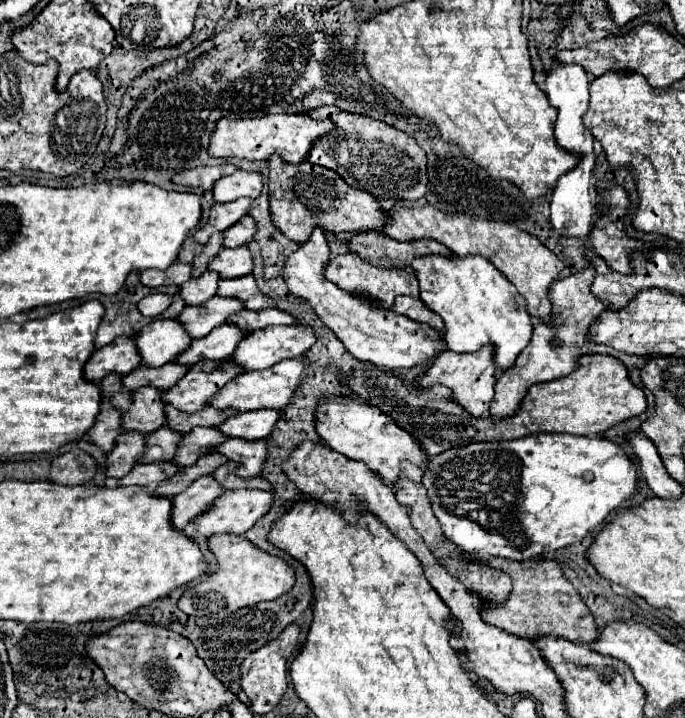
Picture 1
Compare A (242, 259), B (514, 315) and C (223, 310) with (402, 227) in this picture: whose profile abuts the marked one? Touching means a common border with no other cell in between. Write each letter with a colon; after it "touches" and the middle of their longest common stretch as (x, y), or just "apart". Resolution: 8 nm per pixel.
A: apart
B: touches (503, 276)
C: apart

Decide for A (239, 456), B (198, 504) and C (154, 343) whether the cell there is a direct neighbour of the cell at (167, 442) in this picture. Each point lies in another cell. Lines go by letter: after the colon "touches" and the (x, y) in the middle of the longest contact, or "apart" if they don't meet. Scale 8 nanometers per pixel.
A: apart
B: apart
C: apart

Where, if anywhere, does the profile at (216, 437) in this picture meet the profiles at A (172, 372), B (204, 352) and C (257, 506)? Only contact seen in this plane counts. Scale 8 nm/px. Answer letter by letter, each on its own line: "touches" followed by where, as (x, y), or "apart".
A: apart
B: apart
C: apart

